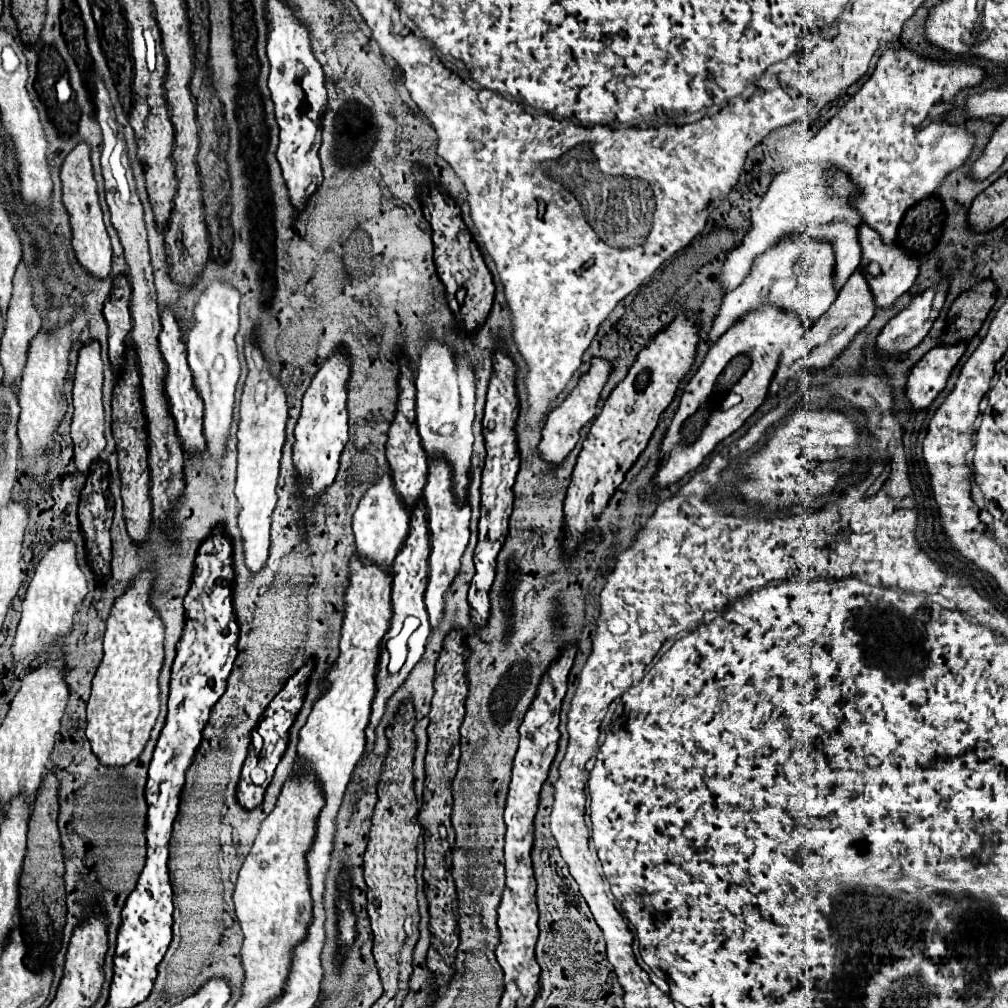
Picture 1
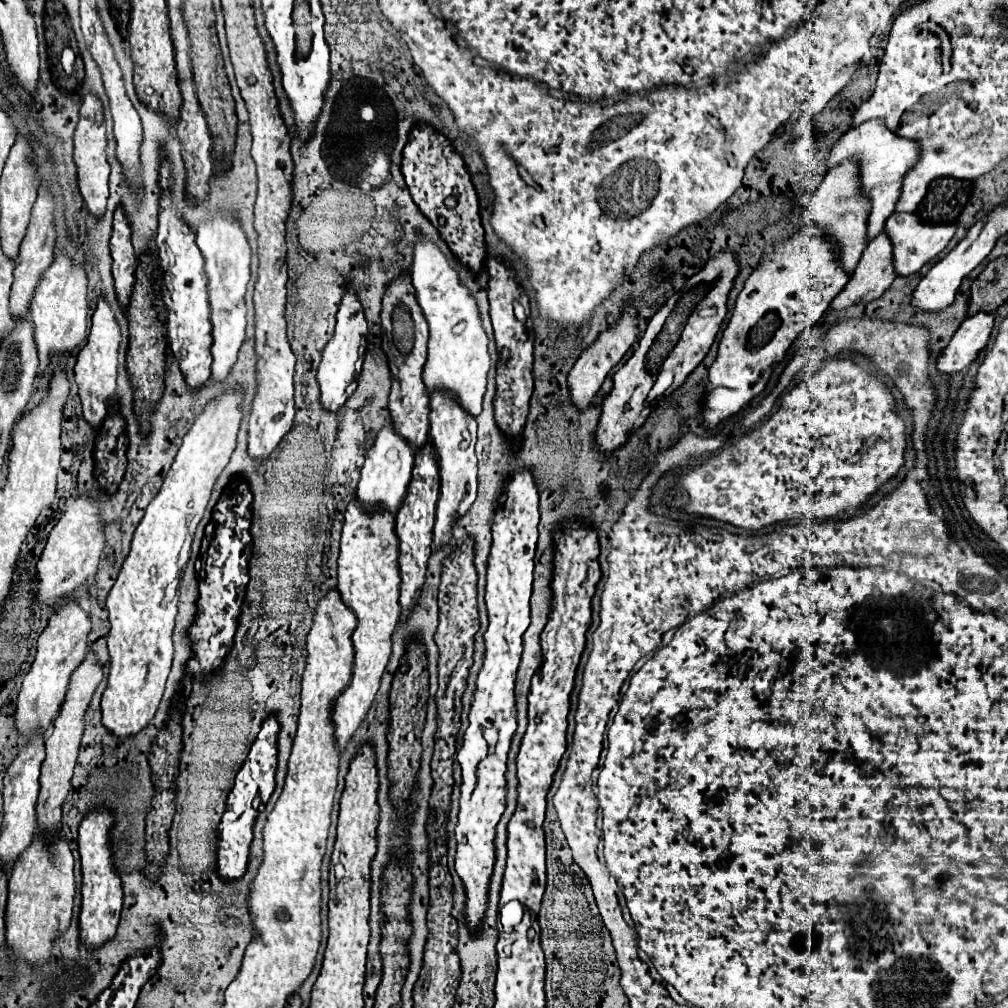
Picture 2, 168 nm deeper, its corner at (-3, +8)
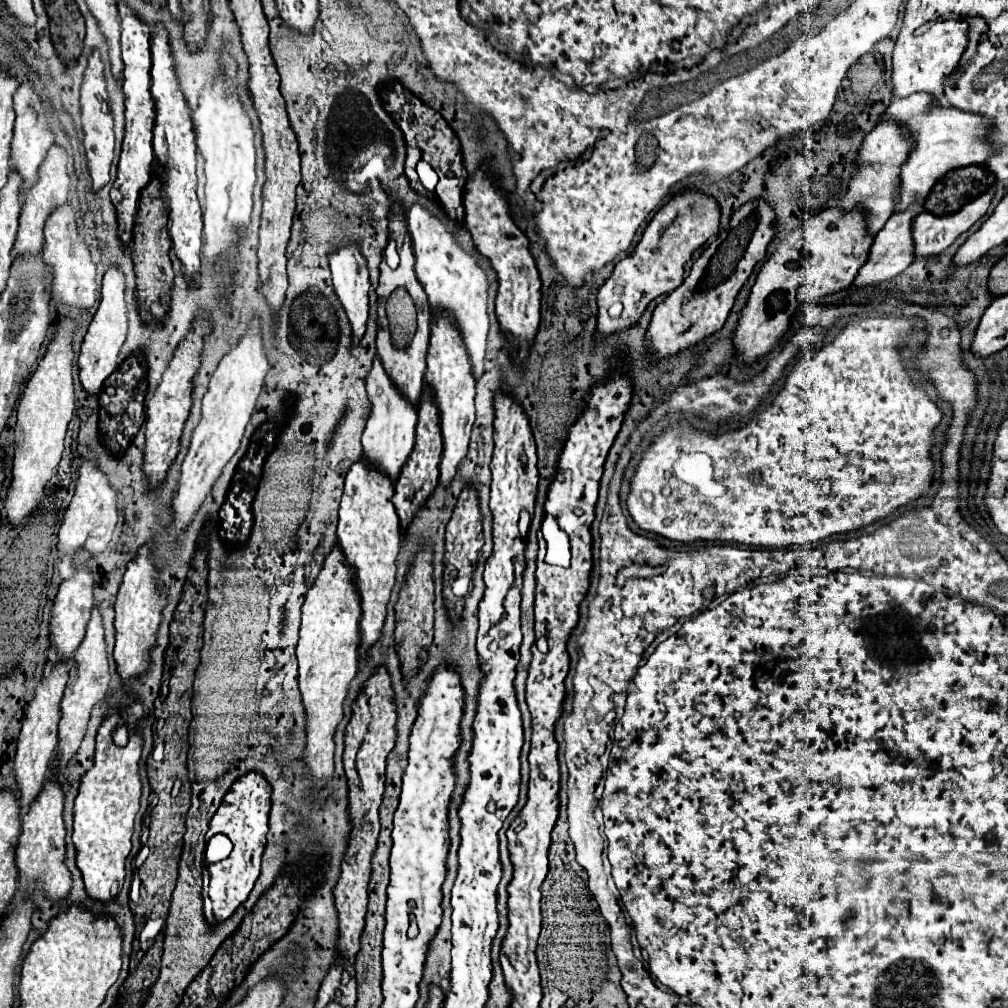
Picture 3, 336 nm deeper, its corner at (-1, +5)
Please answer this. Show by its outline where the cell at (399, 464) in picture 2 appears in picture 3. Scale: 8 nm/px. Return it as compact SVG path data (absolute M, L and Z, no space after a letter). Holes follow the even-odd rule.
M375 357L373 369L365 379L367 393L371 399L371 415L367 419L367 427L363 431L363 455L361 461L369 467L375 467L391 481L397 481L401 475L401 467L407 463L413 445L415 445L415 423L417 423L417 409L409 405L409 401L393 387L391 379L385 375L381 361Z

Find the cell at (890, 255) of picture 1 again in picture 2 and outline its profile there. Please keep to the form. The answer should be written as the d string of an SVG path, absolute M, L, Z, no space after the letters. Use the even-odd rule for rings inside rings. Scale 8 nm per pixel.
M895 212L885 224L885 232L889 234L889 238L893 242L897 274L907 276L907 274L917 272L923 264L927 264L931 258L935 258L947 246L947 242L953 238L955 230L957 230L957 224L923 224L923 220L919 220L919 216L915 216L915 212L909 212L909 214Z

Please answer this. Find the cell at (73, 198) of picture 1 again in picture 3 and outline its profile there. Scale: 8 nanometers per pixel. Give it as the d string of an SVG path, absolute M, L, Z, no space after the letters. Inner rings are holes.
M95 51L89 57L89 67L85 71L85 79L81 85L81 119L83 119L83 145L87 155L87 167L93 181L93 191L99 191L109 183L109 167L113 161L113 117L107 103L107 91L105 91L105 79L103 79L103 63L99 59L99 53Z

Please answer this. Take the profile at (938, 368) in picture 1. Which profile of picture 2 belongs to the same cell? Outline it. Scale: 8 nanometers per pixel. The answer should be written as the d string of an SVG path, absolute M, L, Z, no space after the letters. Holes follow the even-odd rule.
M985 312L967 318L951 338L949 346L939 356L937 368L945 374L955 374L961 372L965 366L969 366L977 358L977 354L987 346L993 322L995 314L985 314Z

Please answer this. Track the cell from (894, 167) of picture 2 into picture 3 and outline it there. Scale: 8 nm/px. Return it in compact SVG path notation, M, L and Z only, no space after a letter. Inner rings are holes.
M911 95L909 99L893 101L885 113L881 113L881 121L895 121L903 127L903 137L911 139L913 147L899 167L899 197L895 199L893 213L901 213L911 205L919 205L921 197L925 197L933 183L941 179L949 169L967 167L975 163L983 163L991 155L991 145L985 139L987 121L981 115L965 113L955 107L937 107L937 103L929 103L929 95Z

